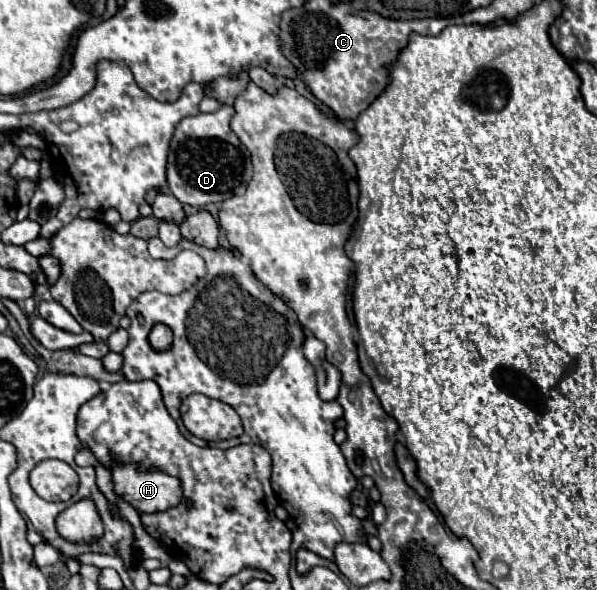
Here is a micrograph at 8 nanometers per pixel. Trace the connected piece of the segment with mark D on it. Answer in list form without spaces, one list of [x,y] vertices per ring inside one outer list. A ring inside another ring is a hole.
[[[222,106],[216,112],[210,114],[198,114],[198,116],[190,116],[184,118],[178,126],[176,132],[172,136],[170,142],[170,150],[168,150],[168,170],[166,170],[166,182],[168,182],[168,190],[182,202],[182,204],[190,204],[196,208],[202,208],[210,202],[224,202],[226,198],[234,196],[234,194],[242,194],[252,178],[252,164],[250,164],[250,152],[246,150],[246,146],[242,146],[242,142],[238,140],[238,136],[232,132],[230,128],[230,118],[234,116],[234,108],[232,106]]]

